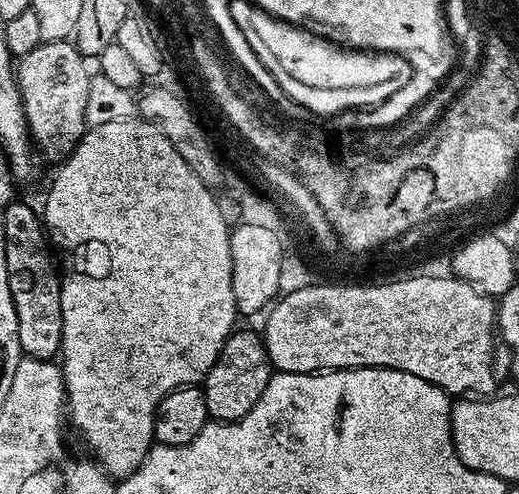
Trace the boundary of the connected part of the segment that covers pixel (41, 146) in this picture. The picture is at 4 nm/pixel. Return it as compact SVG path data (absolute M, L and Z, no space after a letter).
M40 41L33 52L17 62L19 91L23 101L23 112L27 131L31 134L34 149L47 158L62 160L74 150L89 127L85 118L91 74L88 63L75 47L74 41Z

